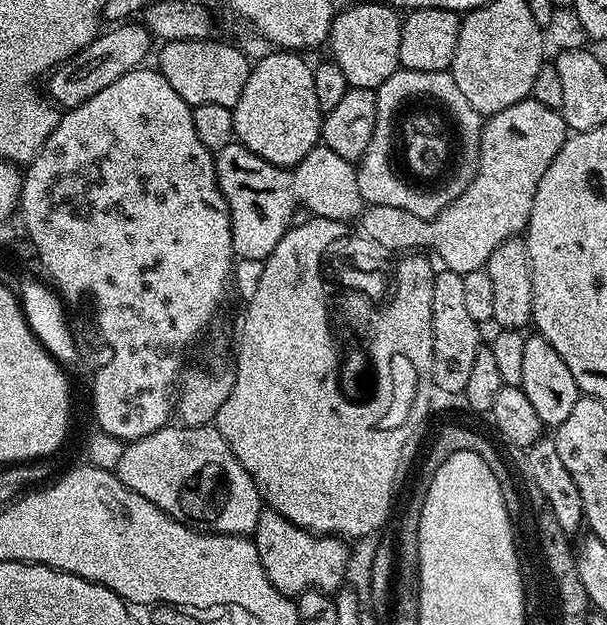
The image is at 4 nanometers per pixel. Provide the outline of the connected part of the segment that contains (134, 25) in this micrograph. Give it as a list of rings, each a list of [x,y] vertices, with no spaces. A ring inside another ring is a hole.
[[[131,20],[129,22],[119,22],[103,29],[97,38],[92,40],[80,52],[76,52],[66,62],[54,67],[45,79],[45,93],[51,103],[59,108],[69,108],[84,104],[96,92],[108,88],[108,84],[113,84],[120,80],[128,72],[139,69],[146,58],[146,53],[150,50],[152,35],[141,21]],[[110,29],[110,30],[106,30]]]

